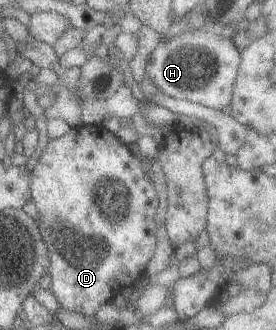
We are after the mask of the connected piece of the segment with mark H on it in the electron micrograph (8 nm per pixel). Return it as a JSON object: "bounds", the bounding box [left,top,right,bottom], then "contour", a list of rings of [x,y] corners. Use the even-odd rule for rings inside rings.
{"bounds":[143,27,239,110],"contour":[[[204,27],[185,30],[173,38],[160,40],[147,56],[143,75],[158,92],[167,97],[185,100],[213,110],[223,110],[231,98],[231,84],[239,64],[239,52],[231,39],[221,38],[218,30]]]}

